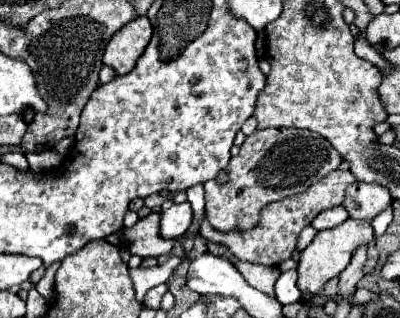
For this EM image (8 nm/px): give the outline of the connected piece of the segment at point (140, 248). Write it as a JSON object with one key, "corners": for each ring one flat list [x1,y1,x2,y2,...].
{"corners":[[151,212,149,216,141,218,133,228,123,228,121,242,129,242,131,254,137,254,141,258,149,256,165,256,171,254,177,240,165,240,159,232,161,228,161,216,159,212]]}

